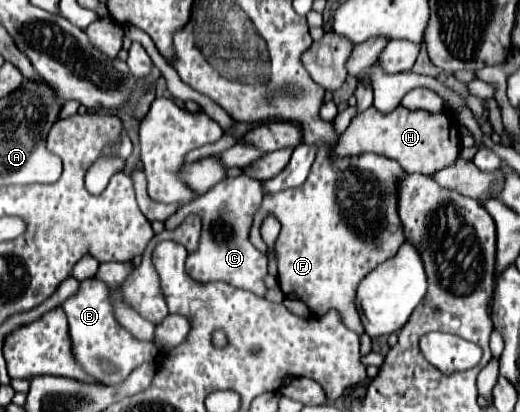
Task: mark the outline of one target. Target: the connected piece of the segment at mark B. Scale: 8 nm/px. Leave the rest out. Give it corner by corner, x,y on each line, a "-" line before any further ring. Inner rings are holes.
87,279
81,283
81,289
75,297
65,301
65,313
69,319
69,333
73,341
73,353
83,369
97,377
105,385
121,383
135,367
143,363
151,363
157,357
157,347
147,341
137,341
125,329
121,329
113,317
113,307
109,301
109,289
105,283
97,279
-
101,363
109,363
115,367
113,373
105,373

